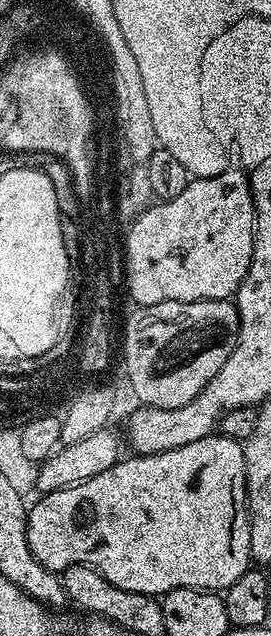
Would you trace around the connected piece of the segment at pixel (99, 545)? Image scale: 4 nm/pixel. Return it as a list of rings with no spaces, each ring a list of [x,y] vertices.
[[[211,433],[200,441],[192,441],[192,445],[180,445],[180,449],[168,449],[164,453],[155,455],[134,455],[130,459],[123,458],[112,469],[104,473],[96,473],[83,483],[65,487],[59,491],[45,492],[35,507],[26,516],[26,536],[28,545],[40,561],[55,573],[67,571],[72,565],[86,563],[89,567],[96,567],[112,585],[120,585],[120,589],[128,589],[132,593],[144,593],[161,597],[167,591],[181,587],[197,587],[204,591],[221,592],[230,587],[251,566],[250,557],[250,516],[246,514],[246,453],[243,444],[228,435]]]

